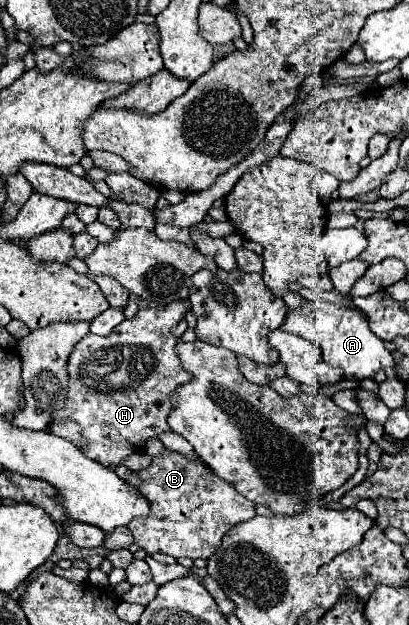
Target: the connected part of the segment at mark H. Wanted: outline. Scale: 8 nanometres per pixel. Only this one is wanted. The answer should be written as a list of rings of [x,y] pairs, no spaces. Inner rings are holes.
[[[175,300],[159,308],[151,308],[151,306],[139,308],[139,312],[133,318],[123,320],[119,326],[115,326],[115,330],[109,336],[89,334],[71,352],[67,362],[67,372],[69,372],[67,400],[61,410],[51,414],[53,418],[51,422],[61,422],[61,420],[77,422],[81,426],[81,438],[83,438],[83,446],[79,448],[91,460],[107,468],[115,468],[123,464],[123,460],[127,460],[131,454],[143,450],[147,440],[171,432],[167,424],[167,416],[171,410],[169,394],[177,386],[191,380],[191,374],[181,368],[181,362],[175,354],[175,344],[179,340],[171,334],[171,328],[185,318],[187,310],[189,306],[183,300]]]

